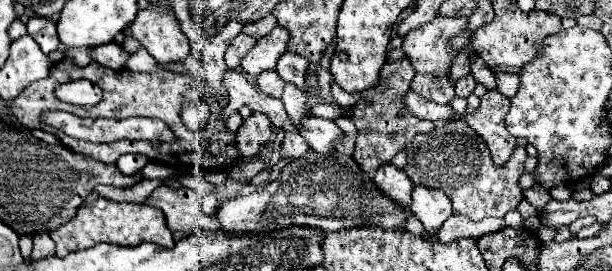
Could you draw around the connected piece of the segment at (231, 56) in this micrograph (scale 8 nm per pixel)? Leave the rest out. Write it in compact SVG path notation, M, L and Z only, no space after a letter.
M238 34L238 36L230 42L230 46L228 46L228 50L226 50L226 56L224 56L224 58L226 58L226 66L232 68L232 70L238 68L242 56L244 56L246 52L250 52L250 48L254 48L254 44L256 44L256 38Z

